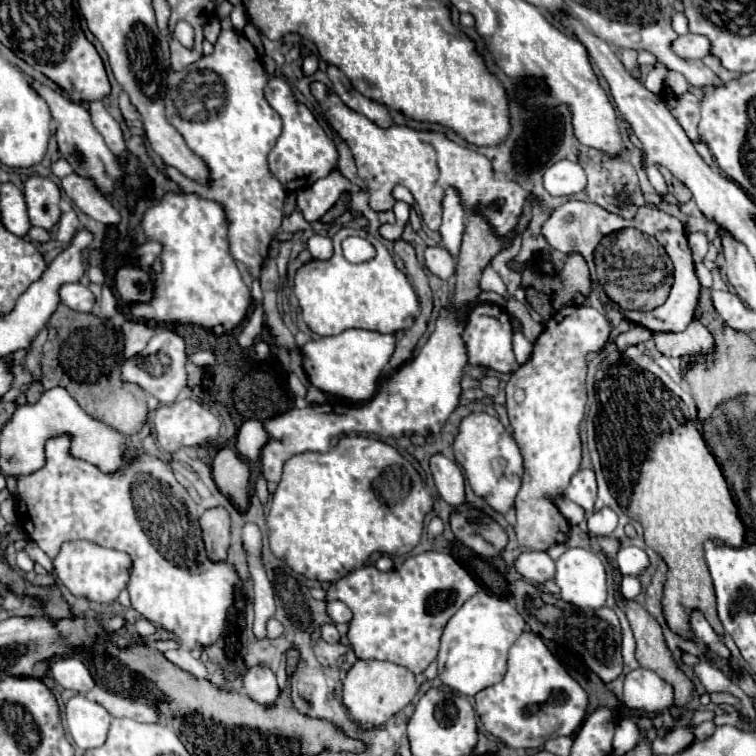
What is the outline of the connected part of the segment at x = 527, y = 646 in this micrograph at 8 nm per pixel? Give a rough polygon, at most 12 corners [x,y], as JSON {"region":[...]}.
{"region":[[524,631],[476,695],[484,729],[538,749],[584,721],[586,691]]}

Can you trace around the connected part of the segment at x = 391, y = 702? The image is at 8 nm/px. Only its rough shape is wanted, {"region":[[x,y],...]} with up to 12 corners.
{"region":[[356,661],[342,705],[360,729],[384,729],[418,693],[414,673]]}

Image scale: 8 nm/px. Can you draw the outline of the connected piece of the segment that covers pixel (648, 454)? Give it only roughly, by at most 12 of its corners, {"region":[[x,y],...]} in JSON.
{"region":[[620,349],[596,447],[668,565],[664,619],[724,629],[702,543],[744,543],[696,409]]}

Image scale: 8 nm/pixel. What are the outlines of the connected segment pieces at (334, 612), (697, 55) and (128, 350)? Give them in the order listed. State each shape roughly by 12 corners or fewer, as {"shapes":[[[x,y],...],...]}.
{"shapes":[[[328,601],[326,613],[334,623],[352,617],[342,601]],[[682,35],[674,53],[682,59],[704,59],[710,41],[704,35]],[[124,323],[124,357],[138,355],[156,331],[148,323]]]}

